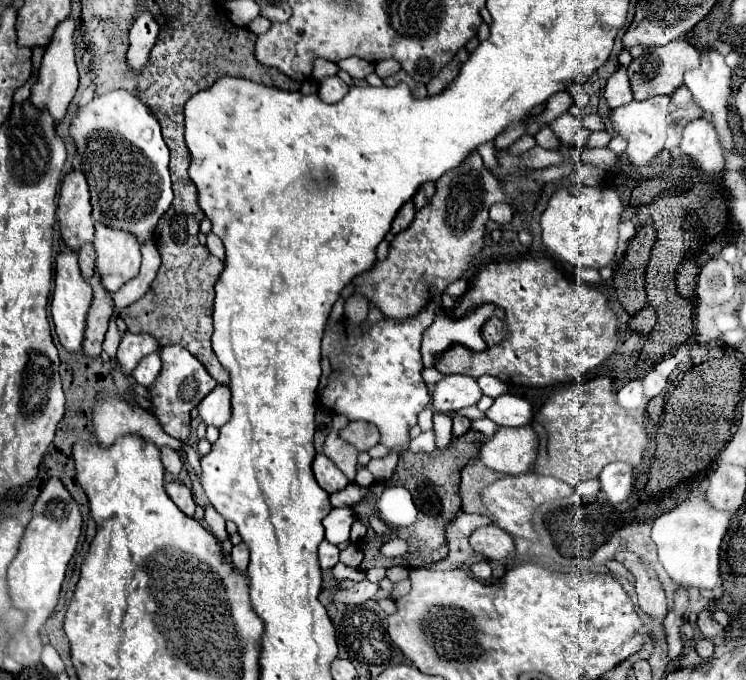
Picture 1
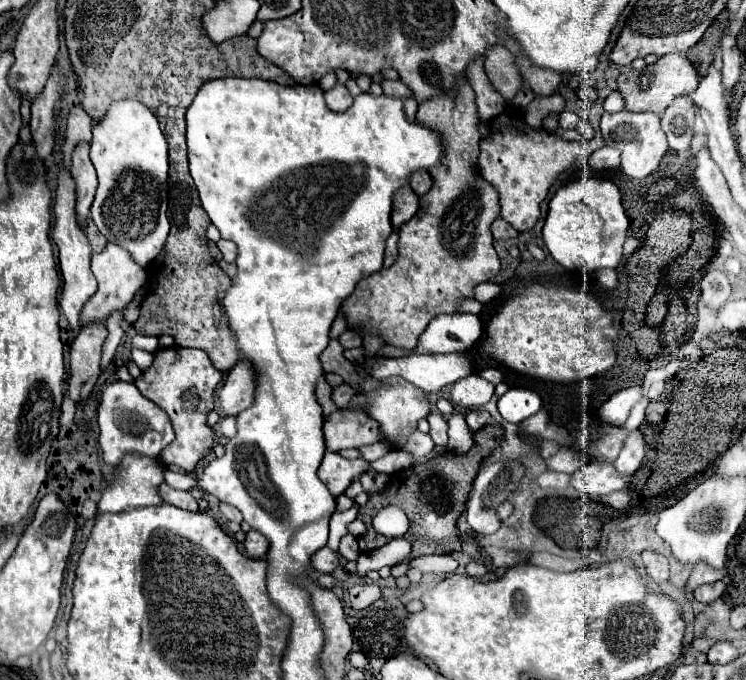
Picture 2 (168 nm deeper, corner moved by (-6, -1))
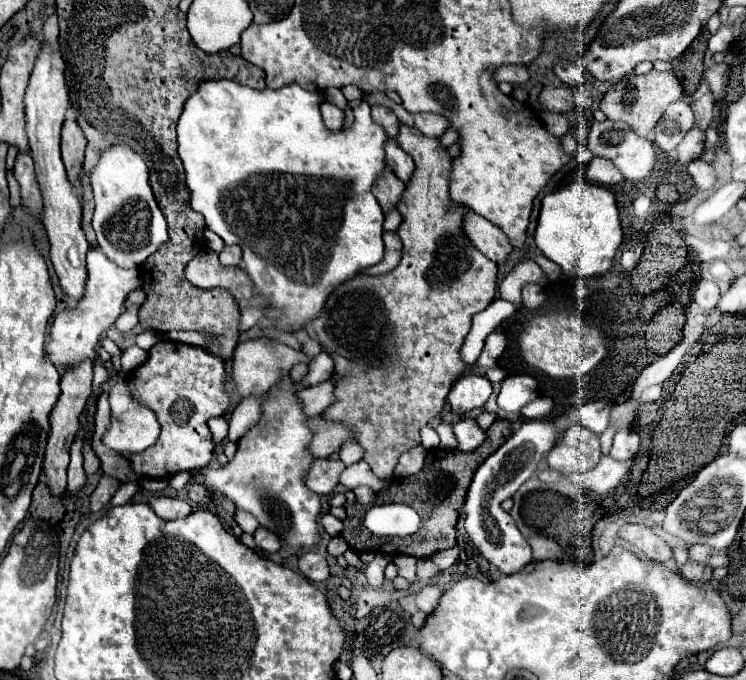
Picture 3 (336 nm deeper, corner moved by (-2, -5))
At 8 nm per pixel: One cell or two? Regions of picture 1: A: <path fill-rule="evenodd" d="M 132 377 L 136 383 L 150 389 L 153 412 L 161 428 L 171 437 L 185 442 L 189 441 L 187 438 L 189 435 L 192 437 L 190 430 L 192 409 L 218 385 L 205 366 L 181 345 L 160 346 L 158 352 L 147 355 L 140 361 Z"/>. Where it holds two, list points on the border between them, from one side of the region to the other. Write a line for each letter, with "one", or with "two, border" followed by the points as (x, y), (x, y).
A: two, border (158, 352), (161, 364), (160, 373), (150, 388)

